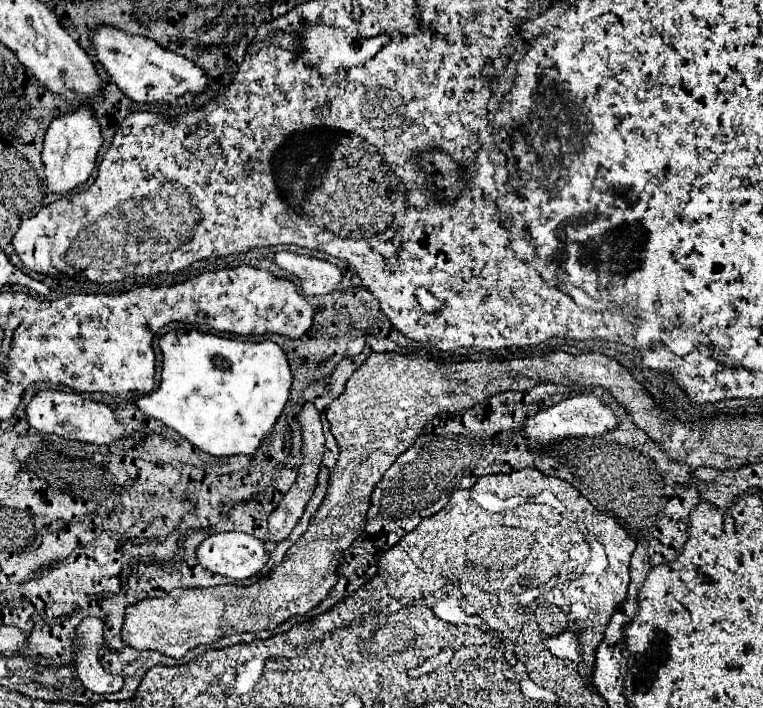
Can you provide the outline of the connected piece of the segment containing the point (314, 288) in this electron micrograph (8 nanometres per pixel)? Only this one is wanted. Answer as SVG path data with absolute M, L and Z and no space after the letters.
M277 252L275 264L291 274L295 274L301 282L305 294L331 294L341 284L341 268L311 256L301 256L295 252Z

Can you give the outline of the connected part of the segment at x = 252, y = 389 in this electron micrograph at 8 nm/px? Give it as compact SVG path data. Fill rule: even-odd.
M171 330L159 338L159 346L163 352L161 384L155 392L139 396L137 406L147 416L165 422L169 428L177 430L199 450L211 456L255 454L261 440L273 430L277 418L281 416L289 400L293 372L289 368L289 360L283 348L271 340L265 342L231 340L201 330Z

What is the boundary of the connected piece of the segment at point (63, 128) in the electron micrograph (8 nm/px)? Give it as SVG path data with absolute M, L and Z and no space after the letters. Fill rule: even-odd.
M79 106L75 112L55 118L45 134L43 152L41 152L47 188L53 190L55 194L65 194L81 186L95 168L95 160L101 144L103 144L103 138L101 138L99 124L87 106Z

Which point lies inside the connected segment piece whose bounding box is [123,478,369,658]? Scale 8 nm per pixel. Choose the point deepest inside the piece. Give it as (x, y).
(173, 625)

